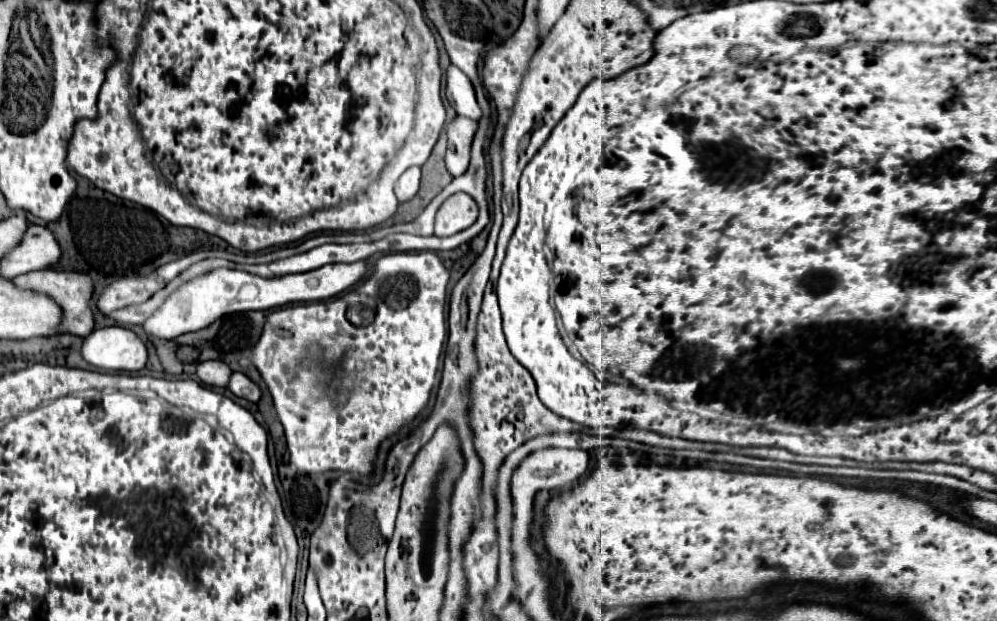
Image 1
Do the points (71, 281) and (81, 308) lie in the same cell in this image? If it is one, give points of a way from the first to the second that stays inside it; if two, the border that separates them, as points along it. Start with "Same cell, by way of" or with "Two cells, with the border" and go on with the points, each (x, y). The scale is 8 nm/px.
Same cell, by way of (75, 296)

